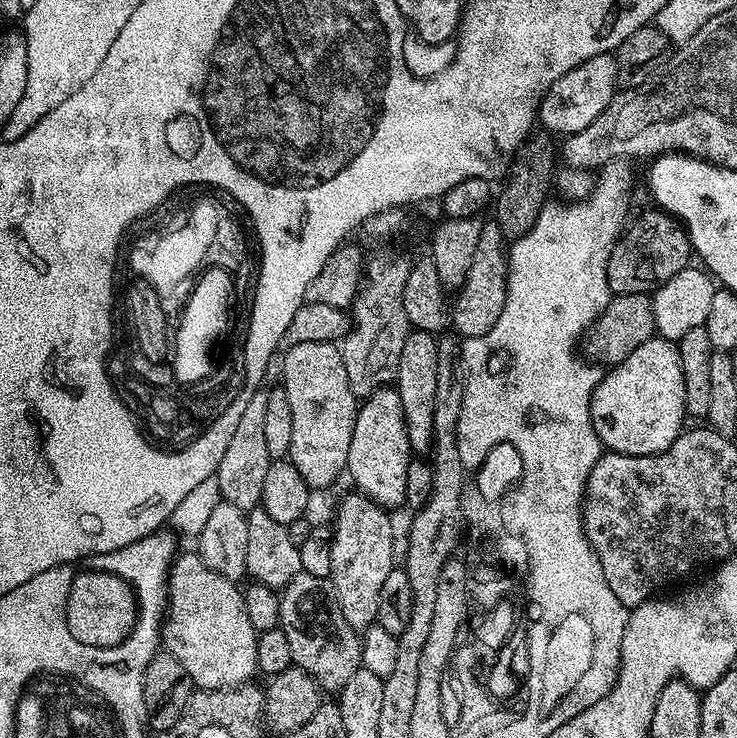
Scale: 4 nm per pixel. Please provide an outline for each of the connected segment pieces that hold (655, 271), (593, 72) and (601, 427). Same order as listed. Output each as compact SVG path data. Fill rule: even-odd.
M659 210L651 211L641 220L633 219L616 241L608 259L609 293L618 296L629 296L639 292L652 294L660 285L674 278L674 274L689 267L688 256L693 255L692 244L680 221Z
M605 54L586 58L586 62L574 66L574 70L562 74L562 78L558 78L554 86L550 86L543 102L538 105L539 123L549 133L560 132L561 137L586 130L586 126L590 126L590 122L594 122L594 118L598 118L598 114L602 114L602 110L608 108L609 102L617 91L615 55Z
M653 338L638 346L634 354L601 375L600 385L592 395L594 430L608 452L621 452L627 456L656 456L659 452L667 452L685 427L684 420L686 405L680 350L671 340Z

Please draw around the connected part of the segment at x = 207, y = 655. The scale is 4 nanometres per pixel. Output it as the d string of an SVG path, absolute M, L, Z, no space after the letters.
M181 551L168 573L162 644L167 652L176 656L193 685L200 690L219 690L249 683L258 672L257 635L246 614L244 593L237 581L210 570L199 551Z

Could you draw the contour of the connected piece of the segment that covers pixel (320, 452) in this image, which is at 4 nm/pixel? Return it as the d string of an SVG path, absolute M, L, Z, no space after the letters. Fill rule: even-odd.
M326 340L302 342L302 346L287 349L283 355L282 390L294 417L290 459L302 478L306 478L309 489L328 488L348 467L358 397L352 392L346 366L335 343Z

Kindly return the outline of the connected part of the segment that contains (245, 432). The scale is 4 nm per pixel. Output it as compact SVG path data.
M264 390L251 396L215 475L221 497L247 512L259 507L266 472L271 464L264 431L267 401L268 392Z

